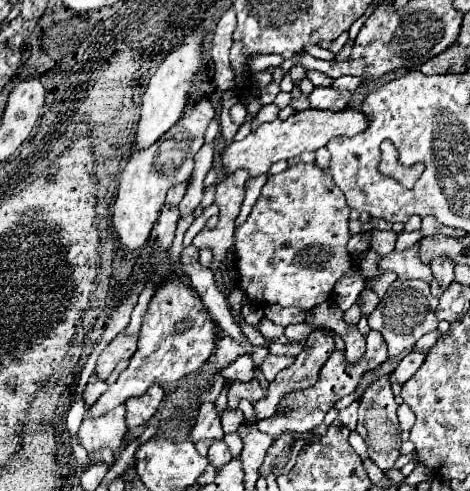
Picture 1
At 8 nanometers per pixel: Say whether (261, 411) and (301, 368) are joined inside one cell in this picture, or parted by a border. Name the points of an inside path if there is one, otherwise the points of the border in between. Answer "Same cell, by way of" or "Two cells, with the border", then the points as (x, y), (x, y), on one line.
Same cell, by way of (281, 387)

